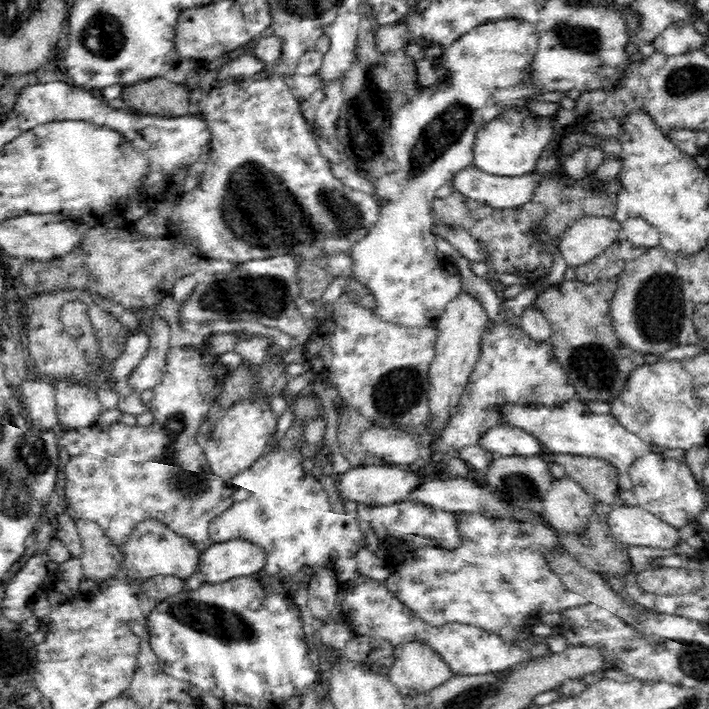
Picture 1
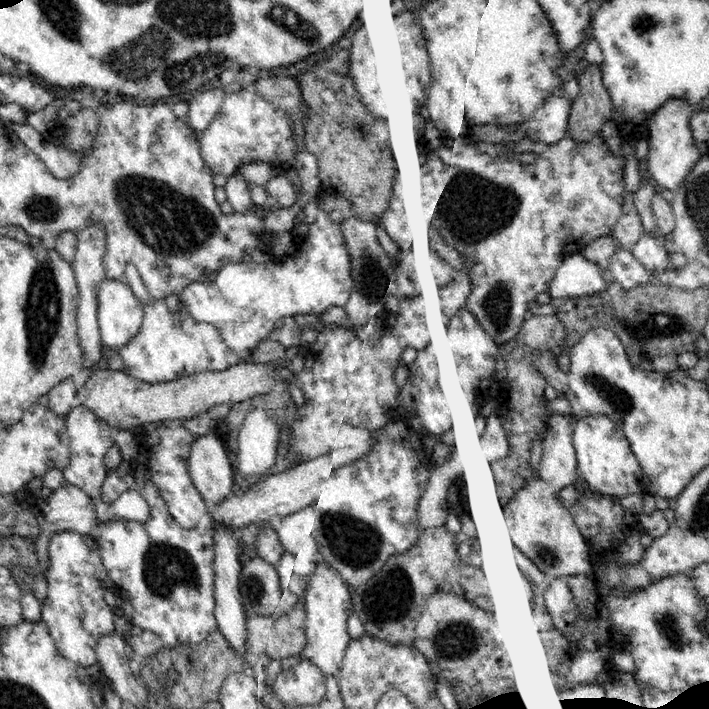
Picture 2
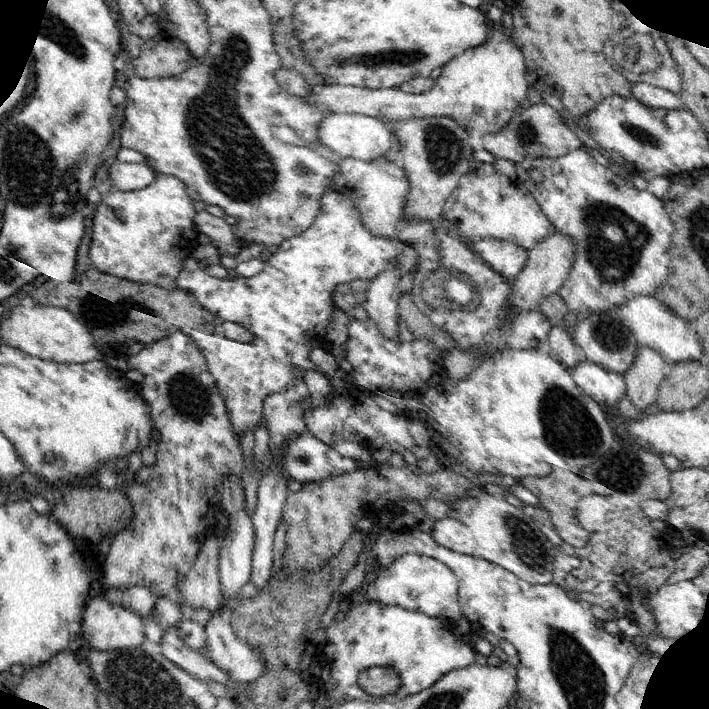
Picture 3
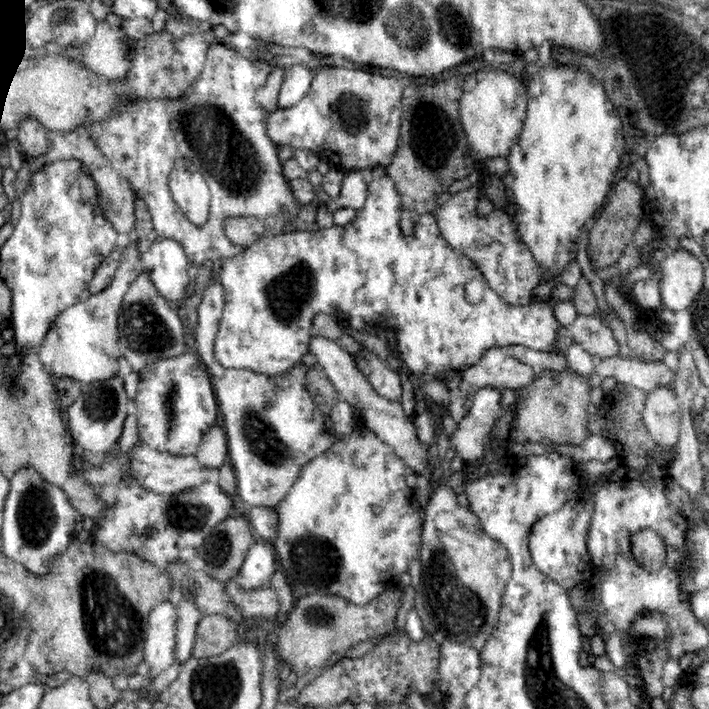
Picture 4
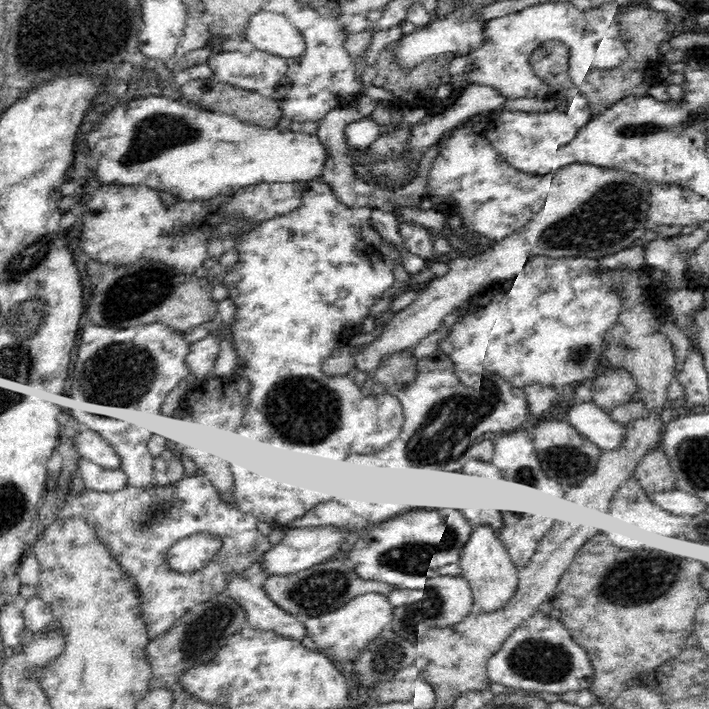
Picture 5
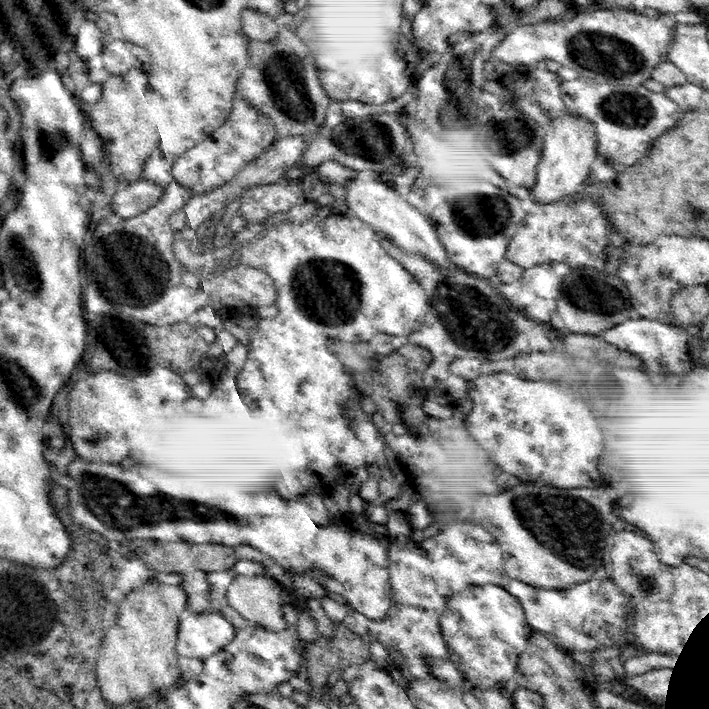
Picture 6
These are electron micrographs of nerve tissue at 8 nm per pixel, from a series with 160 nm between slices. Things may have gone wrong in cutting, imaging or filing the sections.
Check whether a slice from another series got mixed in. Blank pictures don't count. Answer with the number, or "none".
none

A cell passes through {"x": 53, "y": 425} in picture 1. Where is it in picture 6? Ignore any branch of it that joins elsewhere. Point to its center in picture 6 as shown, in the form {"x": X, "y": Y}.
{"x": 130, "y": 202}

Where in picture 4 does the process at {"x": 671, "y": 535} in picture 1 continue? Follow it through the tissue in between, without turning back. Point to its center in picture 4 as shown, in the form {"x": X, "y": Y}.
{"x": 160, "y": 630}

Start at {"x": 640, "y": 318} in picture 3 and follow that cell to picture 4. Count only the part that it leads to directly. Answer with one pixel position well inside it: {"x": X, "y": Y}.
{"x": 187, "y": 615}

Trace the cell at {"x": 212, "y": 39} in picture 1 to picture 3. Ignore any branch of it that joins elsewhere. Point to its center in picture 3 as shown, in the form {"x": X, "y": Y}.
{"x": 108, "y": 627}

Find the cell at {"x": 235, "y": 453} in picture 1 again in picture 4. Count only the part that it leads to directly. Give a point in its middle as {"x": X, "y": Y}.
{"x": 438, "y": 314}

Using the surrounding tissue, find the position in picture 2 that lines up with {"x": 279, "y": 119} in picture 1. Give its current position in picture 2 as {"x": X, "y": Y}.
{"x": 579, "y": 220}

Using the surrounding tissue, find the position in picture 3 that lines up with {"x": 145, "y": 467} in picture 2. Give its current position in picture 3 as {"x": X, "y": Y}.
{"x": 493, "y": 180}

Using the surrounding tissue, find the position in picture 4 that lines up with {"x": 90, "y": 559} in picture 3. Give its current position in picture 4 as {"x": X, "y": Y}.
{"x": 649, "y": 224}

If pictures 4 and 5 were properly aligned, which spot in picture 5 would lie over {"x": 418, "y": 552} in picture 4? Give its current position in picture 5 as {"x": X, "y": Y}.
{"x": 556, "y": 256}

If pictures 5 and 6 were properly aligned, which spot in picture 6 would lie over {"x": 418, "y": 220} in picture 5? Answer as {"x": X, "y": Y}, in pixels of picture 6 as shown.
{"x": 388, "y": 521}

